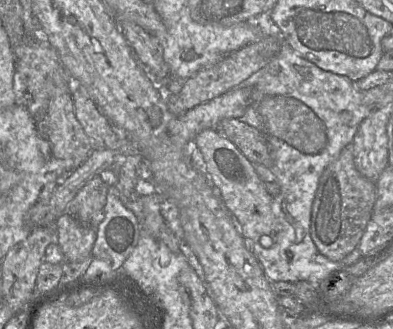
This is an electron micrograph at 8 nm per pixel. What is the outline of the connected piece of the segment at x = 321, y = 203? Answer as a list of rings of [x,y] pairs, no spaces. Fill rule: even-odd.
[[[352,143],[346,146],[339,157],[323,171],[312,208],[311,236],[318,251],[331,261],[340,261],[351,253],[359,244],[371,218],[376,201],[376,183],[364,177],[356,168]]]

